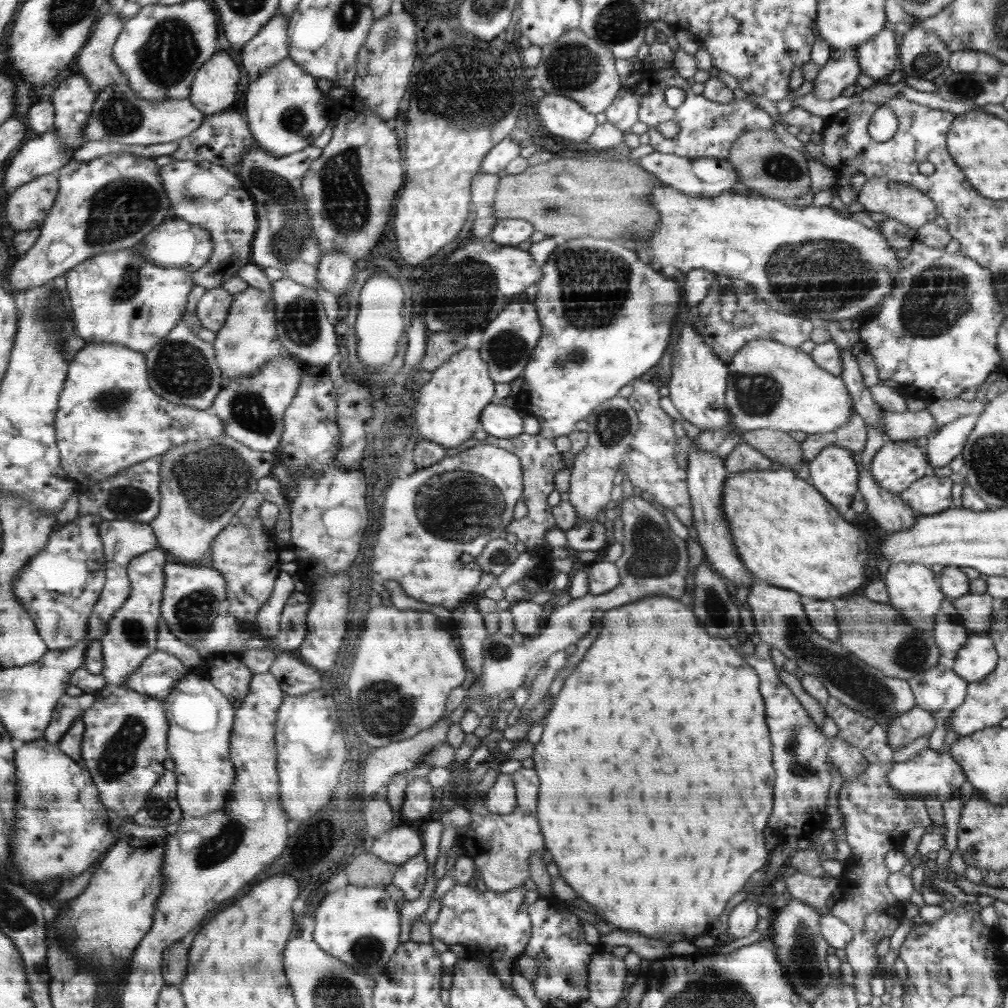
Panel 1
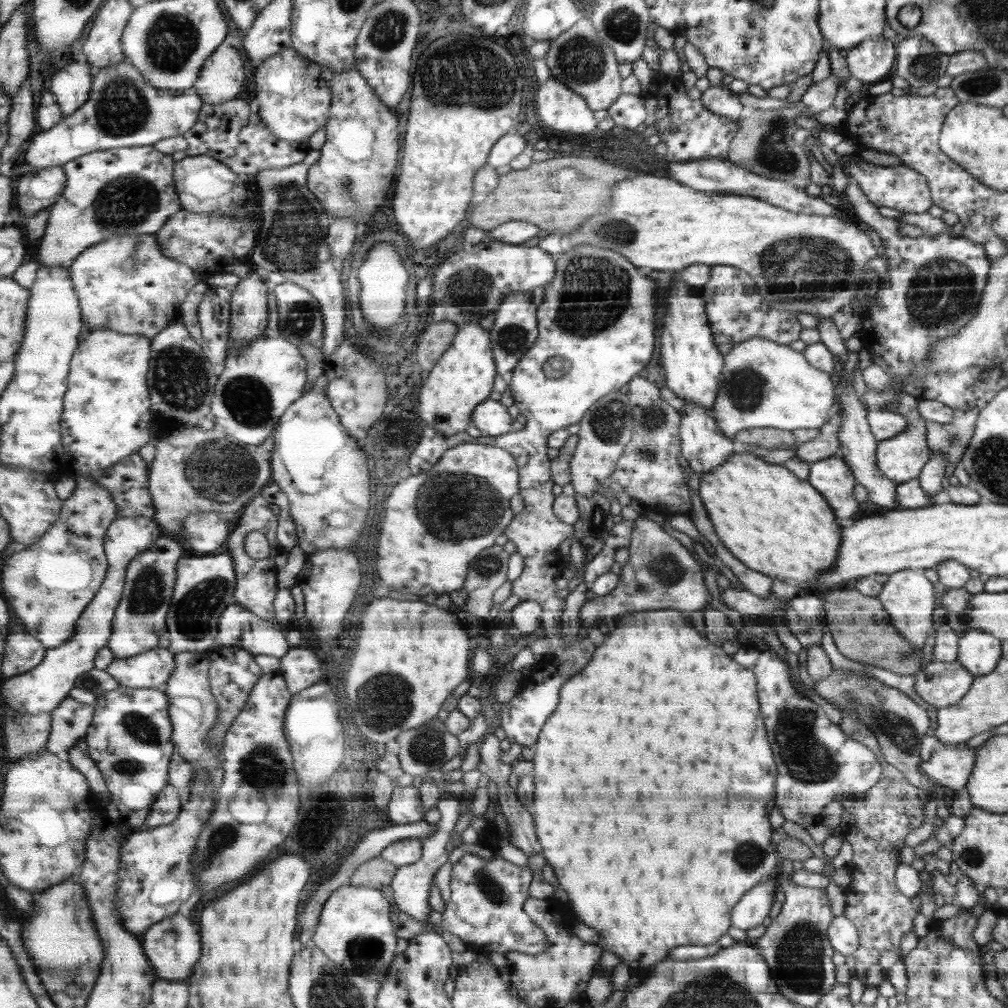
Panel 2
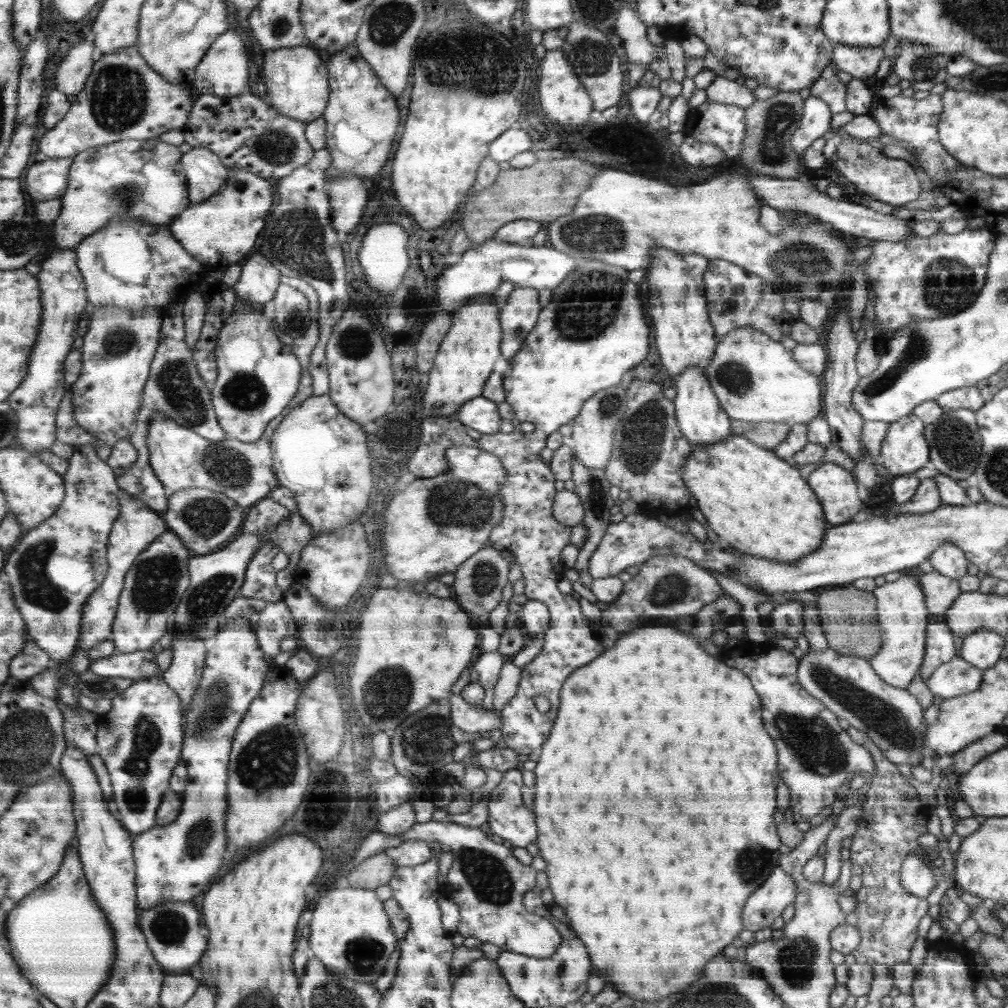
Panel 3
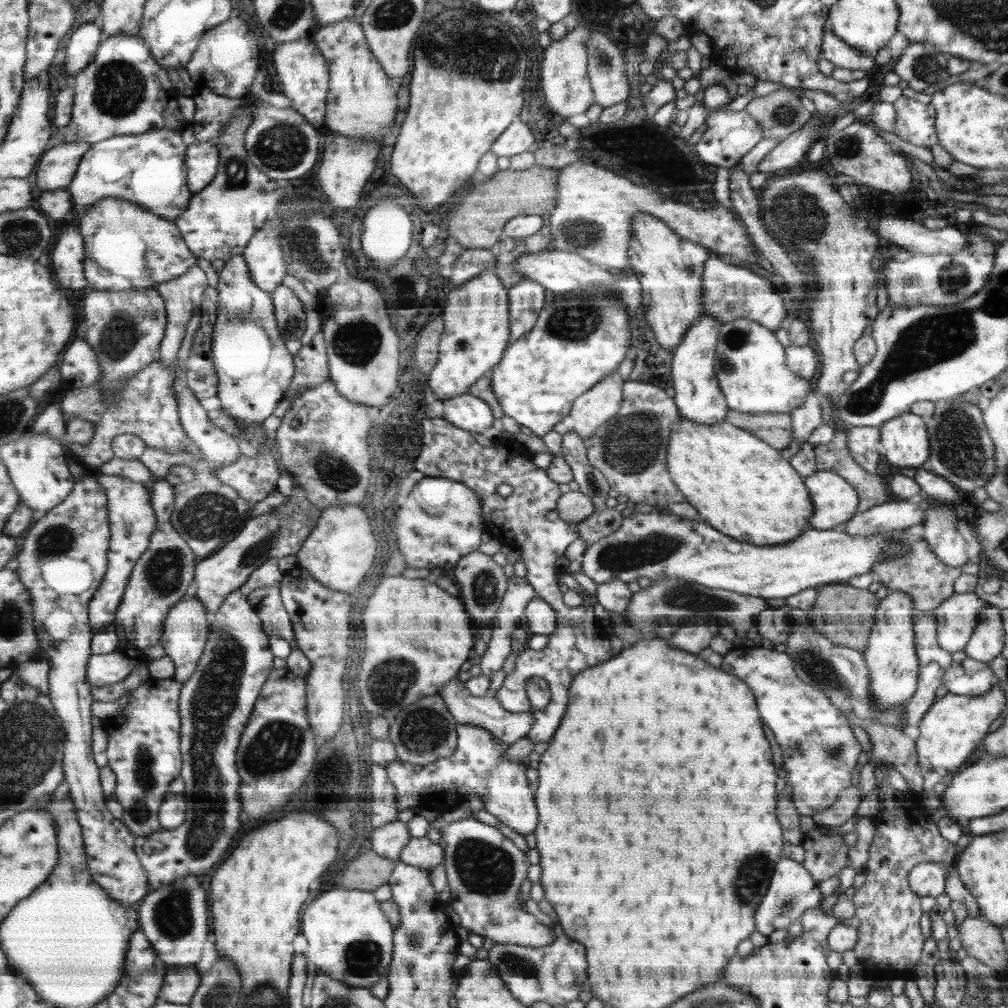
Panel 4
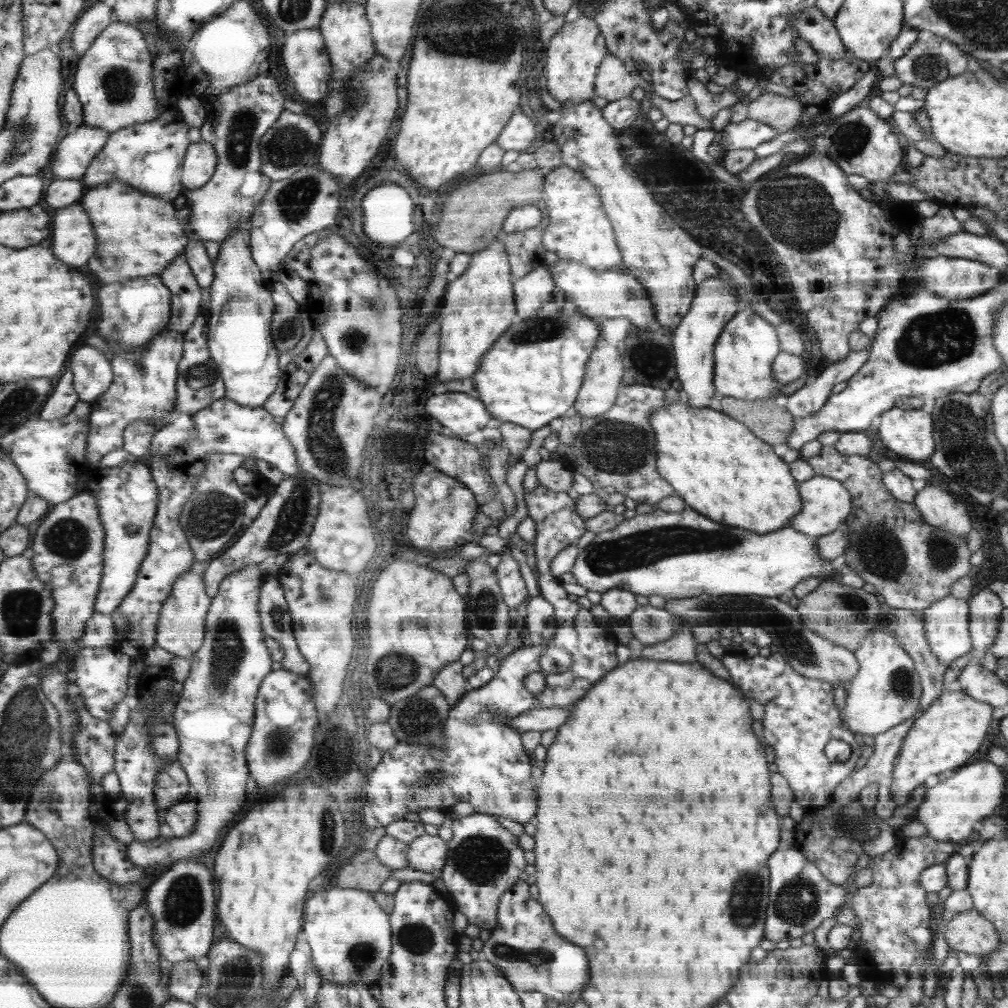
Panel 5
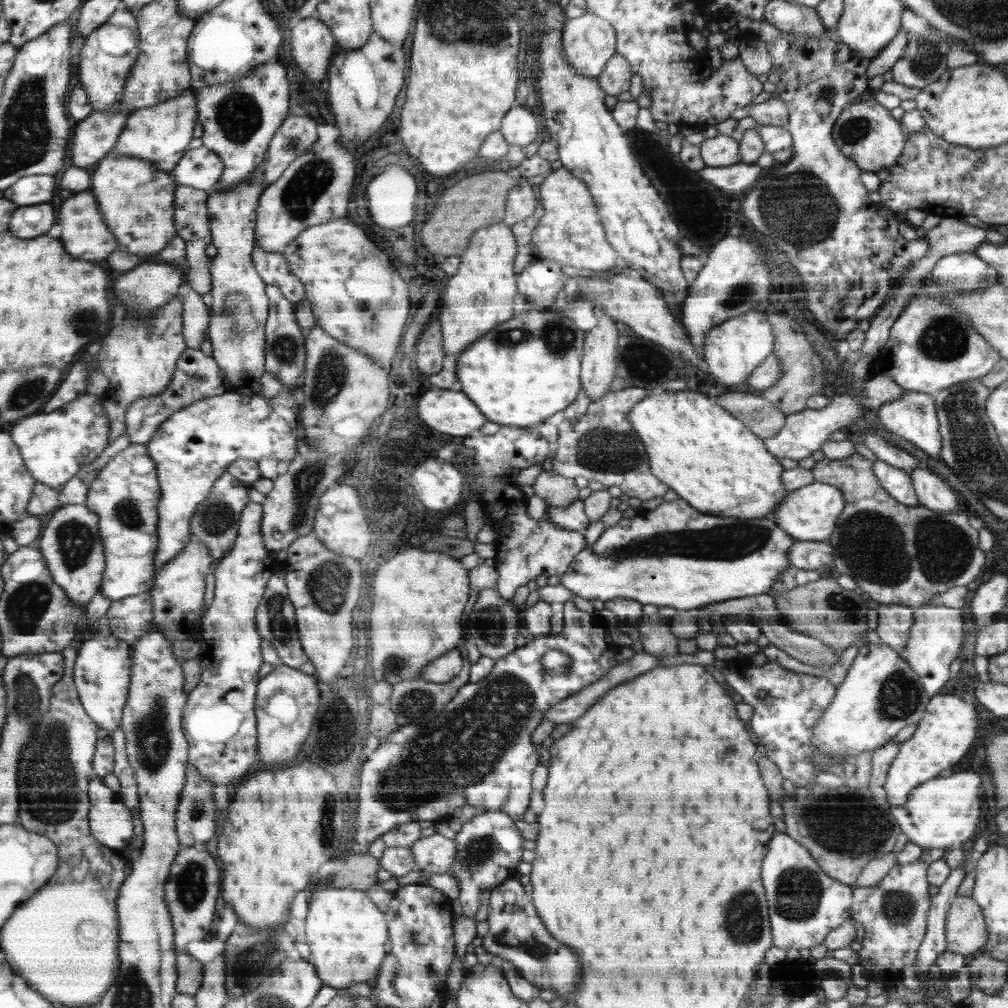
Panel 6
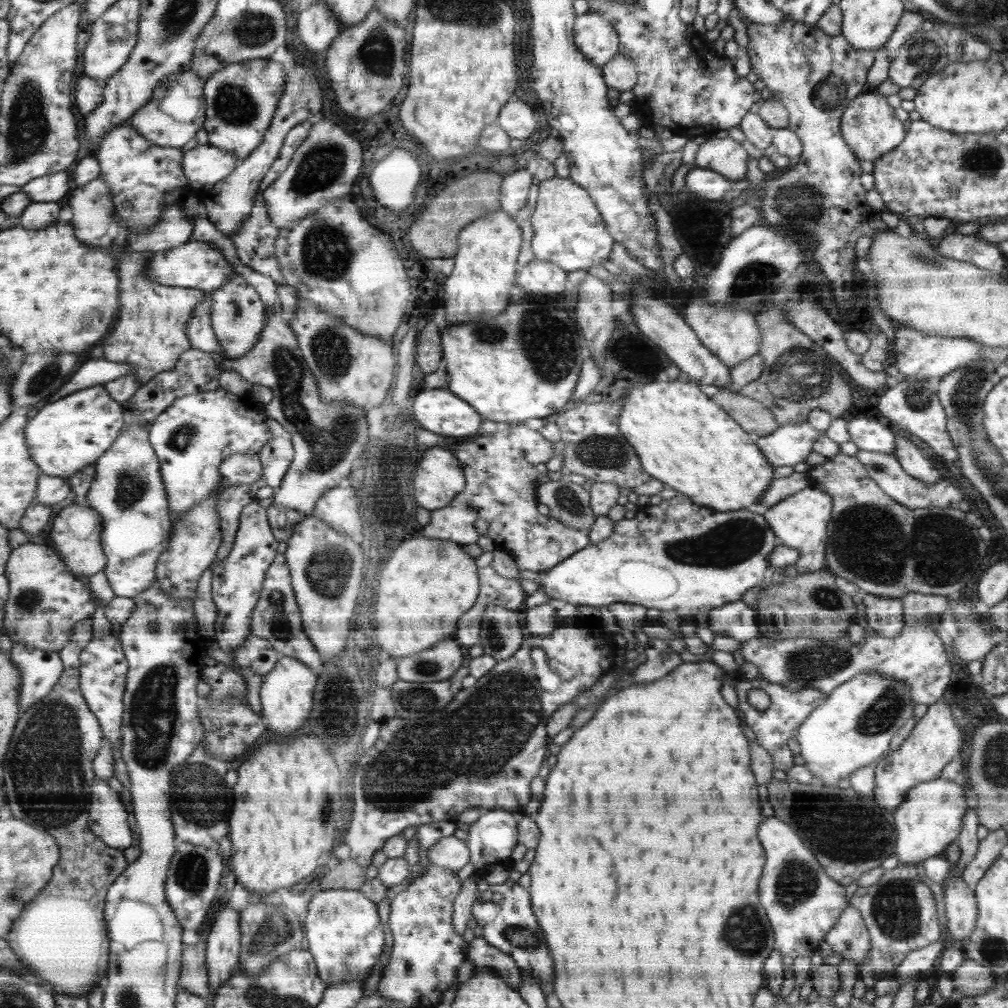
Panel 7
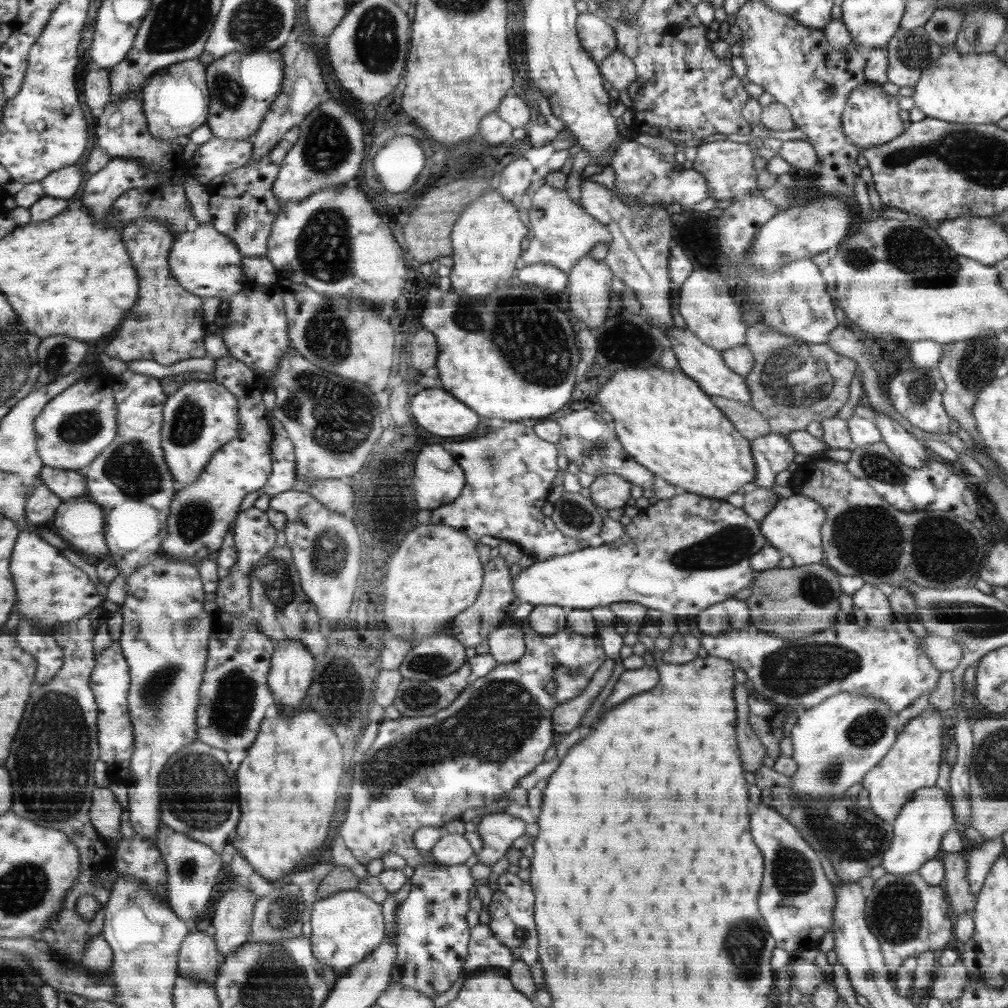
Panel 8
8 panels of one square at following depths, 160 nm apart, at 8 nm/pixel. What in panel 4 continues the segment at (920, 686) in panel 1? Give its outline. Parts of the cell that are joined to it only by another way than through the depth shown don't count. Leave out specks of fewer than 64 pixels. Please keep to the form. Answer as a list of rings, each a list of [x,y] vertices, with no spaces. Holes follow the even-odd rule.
[[[966,658],[953,662],[944,673],[942,686],[959,695],[983,695],[993,684],[994,672],[987,663]]]

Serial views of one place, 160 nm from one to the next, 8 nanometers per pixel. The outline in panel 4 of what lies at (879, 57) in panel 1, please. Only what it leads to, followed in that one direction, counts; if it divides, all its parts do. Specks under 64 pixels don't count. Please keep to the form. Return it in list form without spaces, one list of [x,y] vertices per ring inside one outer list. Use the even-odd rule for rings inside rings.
[[[832,31],[823,32],[822,56],[836,67],[870,71],[875,65],[874,57],[863,55],[858,49],[846,44]]]

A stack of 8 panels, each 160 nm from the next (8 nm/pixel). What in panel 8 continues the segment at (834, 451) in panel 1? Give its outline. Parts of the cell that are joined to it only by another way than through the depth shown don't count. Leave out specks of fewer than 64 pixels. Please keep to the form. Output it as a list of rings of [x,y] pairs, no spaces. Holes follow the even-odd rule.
[[[791,495],[779,499],[775,507],[760,521],[767,544],[785,552],[795,566],[820,563],[822,560],[821,526],[826,516],[825,508],[806,495]]]

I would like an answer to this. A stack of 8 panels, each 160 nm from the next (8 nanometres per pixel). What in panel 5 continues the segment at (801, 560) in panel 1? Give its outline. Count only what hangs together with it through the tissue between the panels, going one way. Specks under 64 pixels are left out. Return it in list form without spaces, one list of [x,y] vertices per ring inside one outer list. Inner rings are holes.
[[[684,398],[680,403],[665,403],[662,409],[654,409],[649,421],[657,438],[659,473],[664,478],[670,478],[667,481],[688,507],[714,518],[714,522],[726,522],[728,526],[766,534],[790,526],[791,520],[803,509],[798,482],[791,474],[789,464],[774,453],[773,445],[759,439],[745,423],[710,407],[694,408]]]

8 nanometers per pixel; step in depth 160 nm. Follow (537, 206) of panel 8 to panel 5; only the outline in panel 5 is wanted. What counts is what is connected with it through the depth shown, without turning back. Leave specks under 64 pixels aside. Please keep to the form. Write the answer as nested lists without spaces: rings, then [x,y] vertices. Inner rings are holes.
[[[562,165],[545,175],[543,187],[542,206],[548,210],[549,223],[543,230],[541,241],[544,248],[556,252],[560,259],[575,260],[584,263],[584,266],[593,270],[610,270],[612,267],[621,266],[623,260],[617,245],[615,230],[610,223],[609,215],[603,209],[603,202],[597,186],[594,185],[582,173],[572,170],[569,166]]]

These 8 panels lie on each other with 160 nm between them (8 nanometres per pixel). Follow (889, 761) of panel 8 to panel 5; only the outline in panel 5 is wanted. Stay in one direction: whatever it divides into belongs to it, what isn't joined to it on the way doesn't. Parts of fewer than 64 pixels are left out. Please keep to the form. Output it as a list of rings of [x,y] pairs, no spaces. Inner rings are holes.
[[[962,690],[942,693],[936,698],[913,722],[904,737],[892,770],[891,791],[894,803],[898,807],[908,803],[914,789],[920,787],[928,776],[960,768],[980,748],[990,722],[992,722],[990,703],[972,698]]]

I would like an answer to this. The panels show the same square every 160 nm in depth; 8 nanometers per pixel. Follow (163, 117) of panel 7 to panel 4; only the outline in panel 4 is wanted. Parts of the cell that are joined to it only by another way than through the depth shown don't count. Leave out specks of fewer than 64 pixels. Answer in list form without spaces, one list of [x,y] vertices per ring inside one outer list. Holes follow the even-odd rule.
[[[159,128],[142,134],[120,134],[118,137],[108,138],[89,146],[88,152],[81,158],[77,166],[76,176],[72,184],[67,186],[70,191],[73,209],[70,212],[72,219],[79,220],[85,216],[88,209],[103,198],[121,198],[131,201],[144,210],[161,215],[166,219],[174,221],[189,205],[190,193],[187,188],[187,174],[184,168],[184,142],[180,138],[180,128]]]

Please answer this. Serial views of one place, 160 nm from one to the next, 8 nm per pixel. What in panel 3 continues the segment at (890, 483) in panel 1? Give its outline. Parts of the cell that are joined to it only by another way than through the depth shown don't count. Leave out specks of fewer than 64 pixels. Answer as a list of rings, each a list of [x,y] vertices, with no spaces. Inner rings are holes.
[[[908,414],[900,421],[890,423],[884,440],[881,442],[880,461],[891,475],[912,475],[928,462],[928,445],[924,438],[925,428],[922,420],[914,414]]]

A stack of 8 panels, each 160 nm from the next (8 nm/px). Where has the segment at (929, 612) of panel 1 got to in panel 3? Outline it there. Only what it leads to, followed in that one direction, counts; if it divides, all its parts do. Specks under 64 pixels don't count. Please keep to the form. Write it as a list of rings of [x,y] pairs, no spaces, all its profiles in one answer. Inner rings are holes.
[[[901,575],[896,581],[886,582],[877,586],[872,592],[877,595],[877,613],[879,626],[883,632],[883,646],[869,661],[883,681],[890,686],[906,688],[912,678],[919,672],[924,656],[924,640],[927,640],[928,609],[923,590],[919,580],[912,575]]]

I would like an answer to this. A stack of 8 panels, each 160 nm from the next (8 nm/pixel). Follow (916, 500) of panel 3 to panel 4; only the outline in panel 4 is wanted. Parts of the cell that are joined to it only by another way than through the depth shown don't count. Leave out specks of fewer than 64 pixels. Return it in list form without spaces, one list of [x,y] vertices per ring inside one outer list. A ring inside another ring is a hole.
[[[920,498],[886,502],[873,506],[846,523],[844,530],[850,535],[886,534],[888,531],[920,525],[927,511]]]

